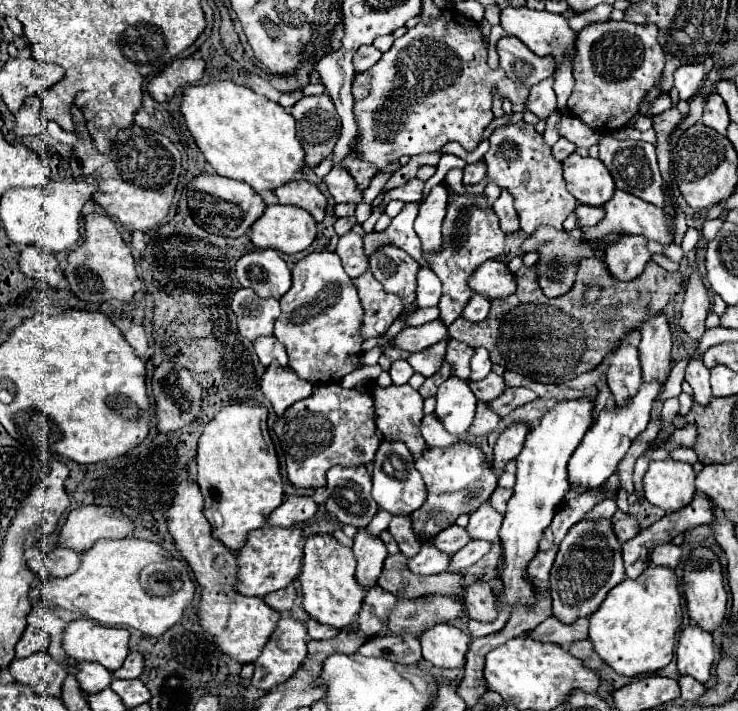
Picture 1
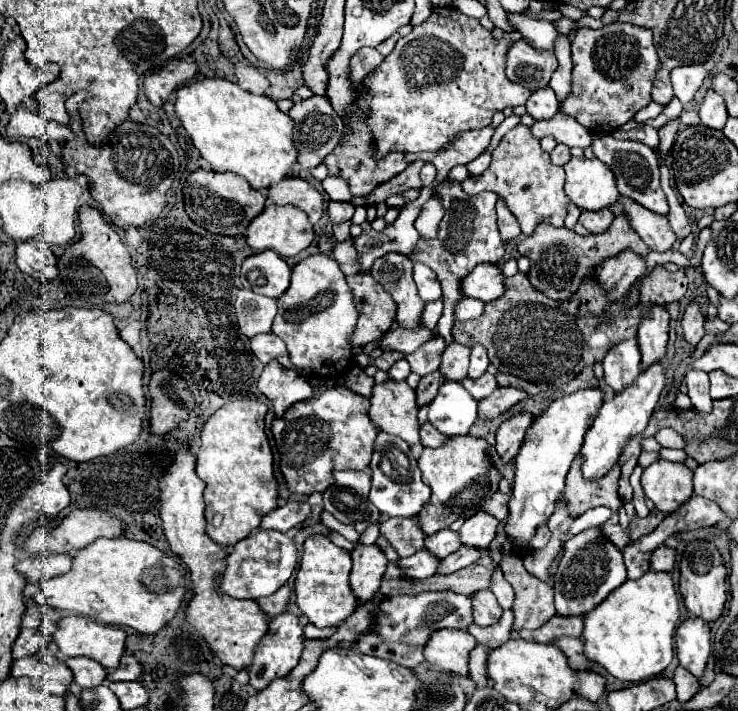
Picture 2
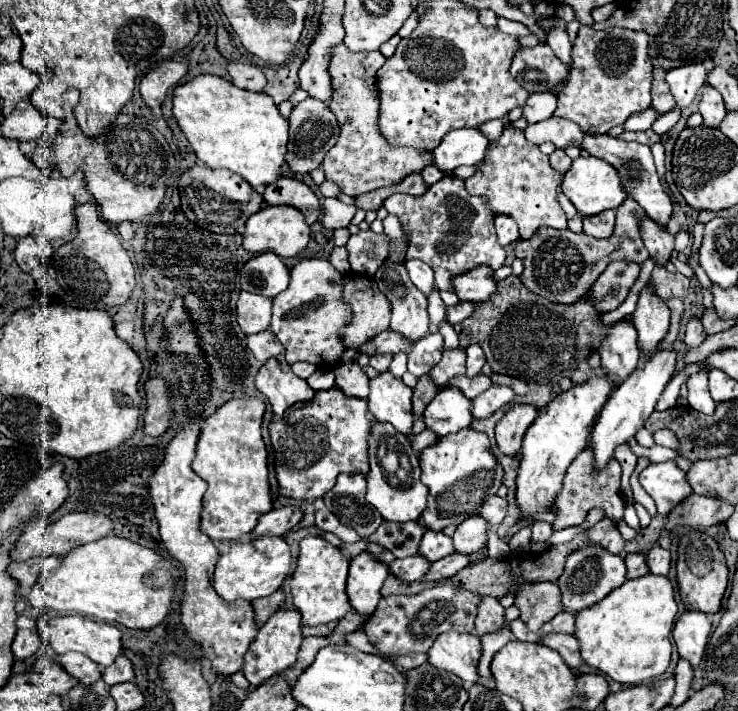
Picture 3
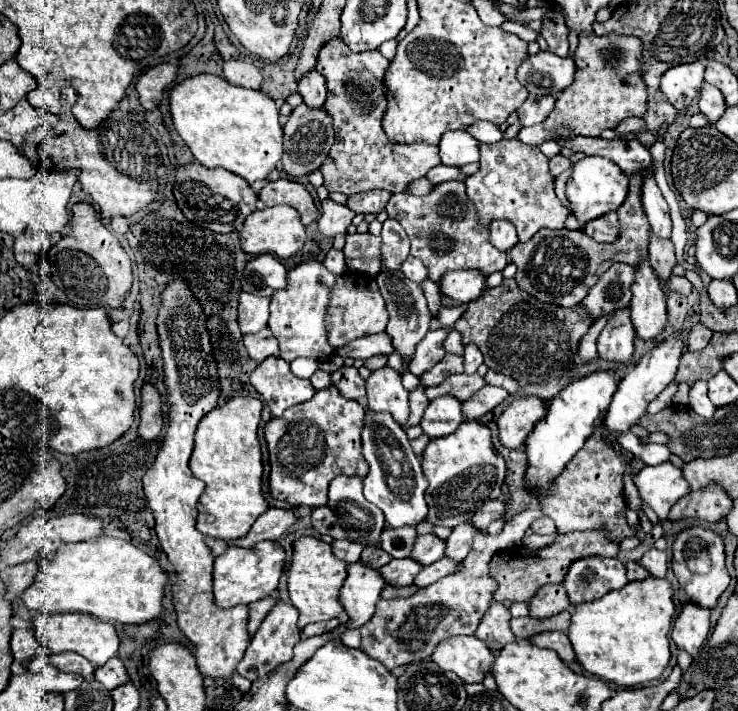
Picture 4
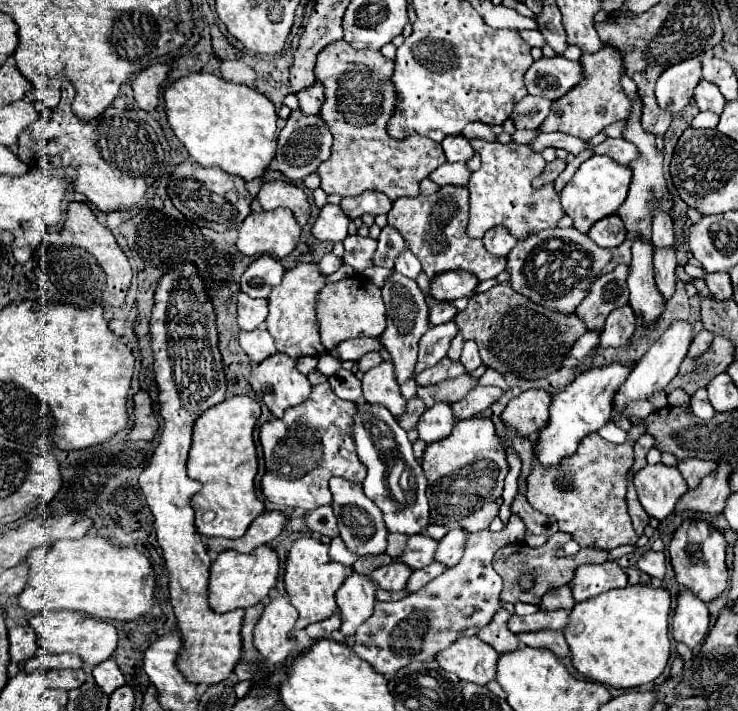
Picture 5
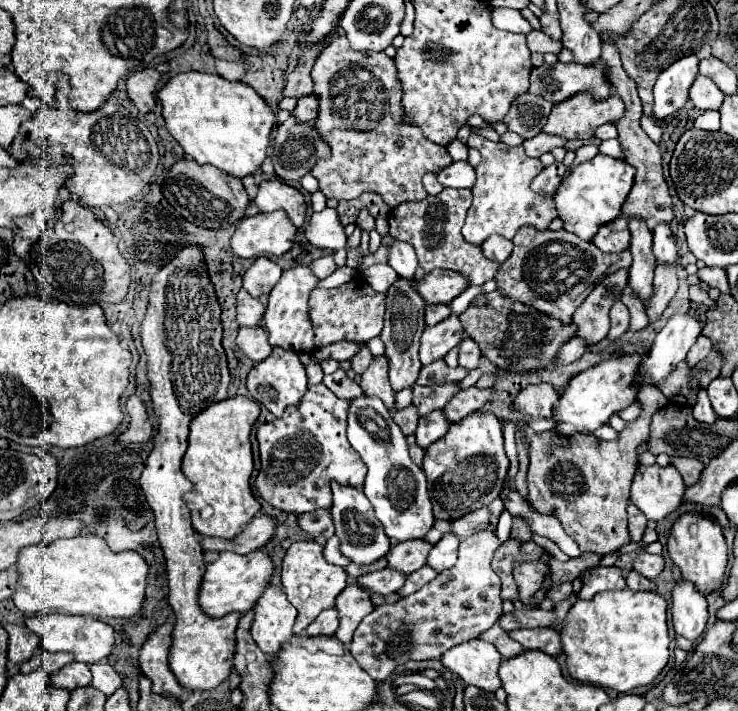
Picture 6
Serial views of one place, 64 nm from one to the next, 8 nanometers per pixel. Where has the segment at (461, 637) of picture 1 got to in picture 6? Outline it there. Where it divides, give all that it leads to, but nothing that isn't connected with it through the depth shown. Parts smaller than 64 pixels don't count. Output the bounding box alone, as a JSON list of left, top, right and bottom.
[440,638,502,692]

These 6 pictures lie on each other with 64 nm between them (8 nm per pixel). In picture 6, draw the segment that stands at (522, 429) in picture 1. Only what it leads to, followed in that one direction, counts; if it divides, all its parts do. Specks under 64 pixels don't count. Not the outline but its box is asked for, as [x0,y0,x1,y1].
[514,384,560,416]

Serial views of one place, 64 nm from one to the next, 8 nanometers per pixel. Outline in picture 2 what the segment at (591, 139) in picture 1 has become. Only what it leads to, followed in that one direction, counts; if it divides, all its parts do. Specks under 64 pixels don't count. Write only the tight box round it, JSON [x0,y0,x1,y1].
[530,112,592,148]

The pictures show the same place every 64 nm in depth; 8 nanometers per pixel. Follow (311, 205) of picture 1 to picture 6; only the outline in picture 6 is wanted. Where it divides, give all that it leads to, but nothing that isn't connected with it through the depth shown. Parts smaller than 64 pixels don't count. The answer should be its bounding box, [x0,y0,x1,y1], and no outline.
[254,180,306,230]

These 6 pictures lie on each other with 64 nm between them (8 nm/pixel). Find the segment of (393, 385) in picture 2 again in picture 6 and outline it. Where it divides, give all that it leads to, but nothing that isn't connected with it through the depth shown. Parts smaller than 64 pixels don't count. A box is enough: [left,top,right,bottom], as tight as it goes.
[360,356,394,410]

